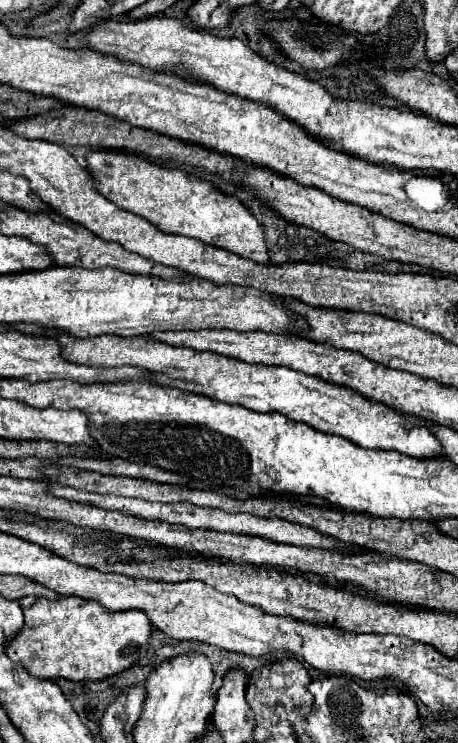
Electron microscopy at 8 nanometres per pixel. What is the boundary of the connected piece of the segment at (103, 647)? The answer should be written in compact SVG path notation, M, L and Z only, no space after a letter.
M26 596L20 600L24 610L24 626L22 632L6 644L6 654L22 662L26 670L38 678L66 678L72 682L98 682L106 680L114 674L128 670L138 664L148 654L148 640L152 636L152 624L144 612L124 610L124 612L108 612L96 602L78 598L78 596L62 596L56 600Z

